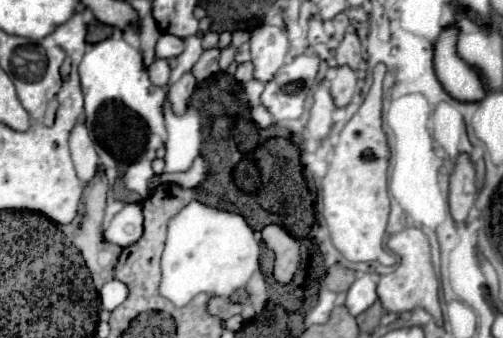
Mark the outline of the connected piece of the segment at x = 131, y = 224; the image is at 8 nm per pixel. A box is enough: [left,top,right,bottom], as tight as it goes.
[105,204,143,248]

